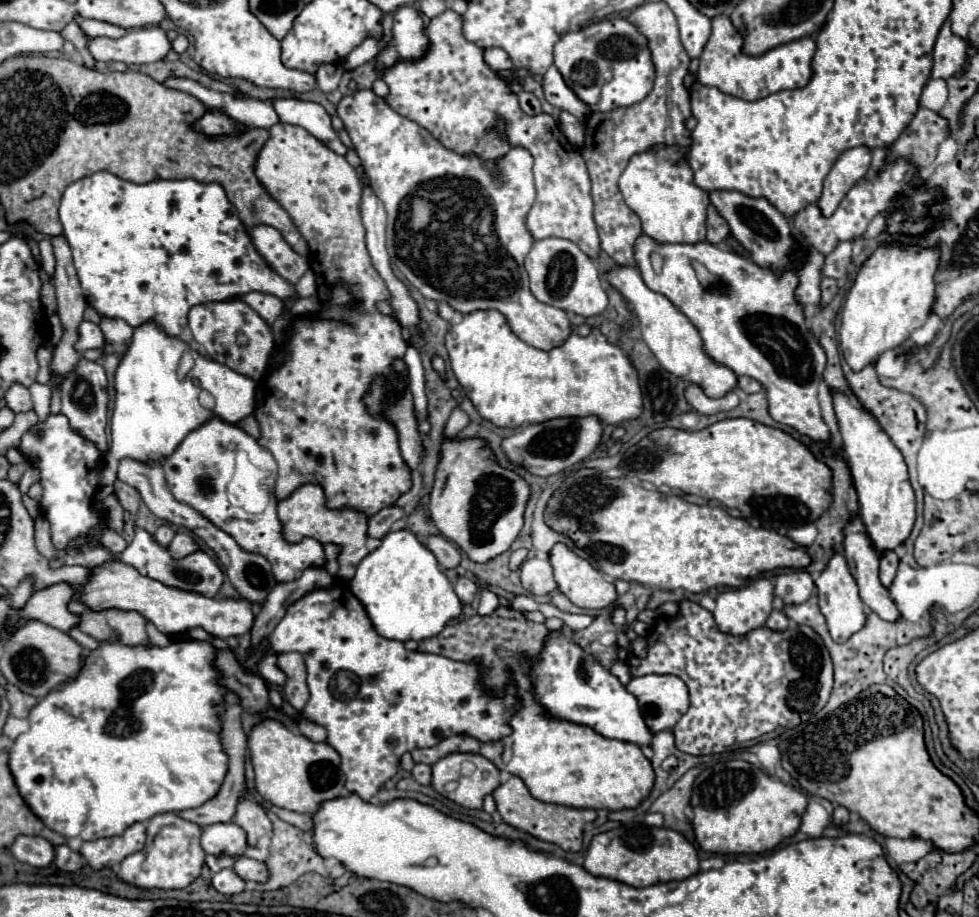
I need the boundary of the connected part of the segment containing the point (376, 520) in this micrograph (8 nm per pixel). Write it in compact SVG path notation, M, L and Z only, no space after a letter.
M392 505L392 507L386 507L382 511L378 511L376 515L372 515L368 519L368 537L376 537L376 539L382 539L388 531L390 531L390 525L402 517L402 509Z

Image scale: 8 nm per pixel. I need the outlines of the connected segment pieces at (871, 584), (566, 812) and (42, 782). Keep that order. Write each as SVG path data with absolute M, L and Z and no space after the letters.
M856 517L854 521L850 521L848 527L844 529L844 533L846 533L846 539L844 539L844 557L846 557L846 563L848 563L848 567L850 567L852 577L856 579L856 583L858 583L858 587L860 587L860 597L862 597L862 601L864 601L878 617L882 617L884 621L892 621L892 623L898 621L898 619L900 619L900 611L898 611L894 599L890 597L888 589L886 589L886 587L880 583L880 579L878 579L878 557L880 557L880 555L878 555L878 551L872 547L868 535L864 533L864 527L862 527L860 517Z
M510 777L506 783L498 785L494 789L494 799L496 799L496 807L498 813L502 815L502 819L516 827L522 829L542 841L550 841L560 845L564 851L580 851L582 849L582 831L586 823L592 823L596 819L596 811L594 809L570 809L570 807L562 807L562 805L552 805L552 803L542 803L538 799L534 799L524 781L520 777Z
M174 641L168 647L126 647L120 643L100 643L96 651L90 651L88 657L84 659L82 673L74 679L68 681L62 689L56 689L54 693L46 695L32 711L30 711L30 729L22 733L16 741L14 747L10 749L10 771L14 775L16 787L26 801L26 805L32 809L32 813L52 831L60 833L62 837L80 837L84 841L100 839L100 837L114 837L122 835L124 829L138 821L148 821L158 813L168 813L168 811L184 811L198 807L206 803L214 793L218 793L222 785L222 777L226 775L226 765L228 757L222 753L222 745L218 741L220 733L220 713L222 713L222 695L228 691L226 687L218 685L216 669L212 667L214 661L214 647L204 641Z

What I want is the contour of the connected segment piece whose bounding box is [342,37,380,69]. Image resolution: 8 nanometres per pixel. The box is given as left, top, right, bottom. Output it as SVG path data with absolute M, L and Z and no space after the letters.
M366 37L346 59L344 59L344 69L354 69L354 67L360 67L364 65L366 61L374 59L378 55L378 41L374 37Z

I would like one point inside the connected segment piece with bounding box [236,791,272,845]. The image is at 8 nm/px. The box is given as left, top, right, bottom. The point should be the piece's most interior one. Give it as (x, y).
(250, 816)

